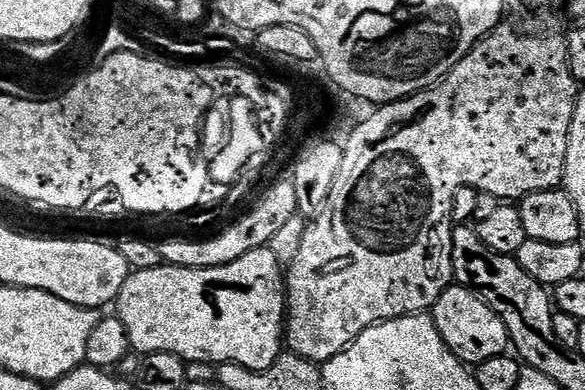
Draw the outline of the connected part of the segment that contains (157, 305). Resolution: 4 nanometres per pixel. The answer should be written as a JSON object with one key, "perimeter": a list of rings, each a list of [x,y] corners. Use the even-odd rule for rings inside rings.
{"perimeter":[[[265,246],[258,250],[250,250],[250,254],[242,254],[242,258],[230,262],[226,268],[176,268],[173,264],[164,264],[154,270],[133,271],[114,303],[115,315],[119,316],[122,326],[126,326],[126,334],[132,343],[131,351],[140,352],[139,354],[150,352],[178,354],[188,364],[194,362],[206,362],[217,366],[237,364],[246,366],[255,372],[261,372],[274,366],[274,362],[280,359],[282,349],[286,344],[286,272],[282,264],[280,268],[280,260],[281,257],[273,252],[271,247]]]}

